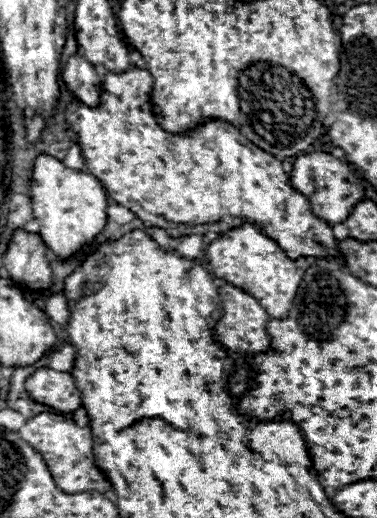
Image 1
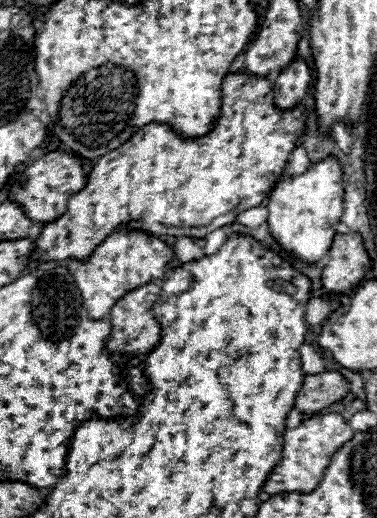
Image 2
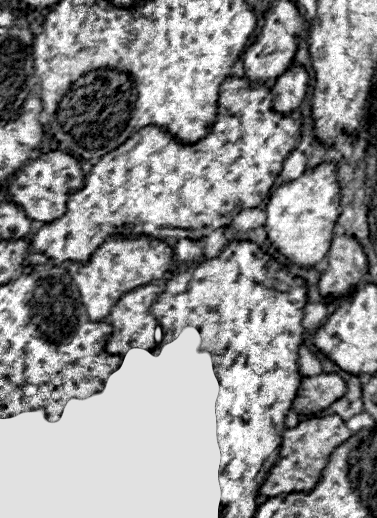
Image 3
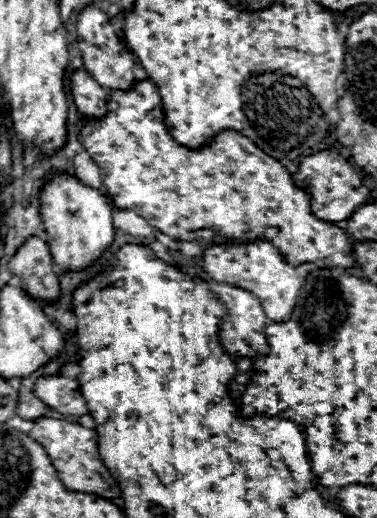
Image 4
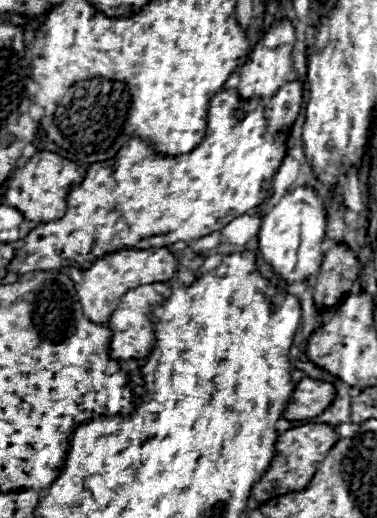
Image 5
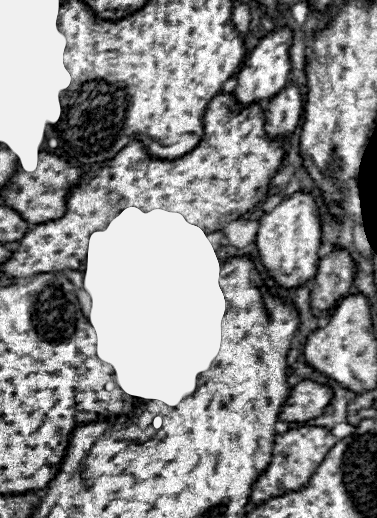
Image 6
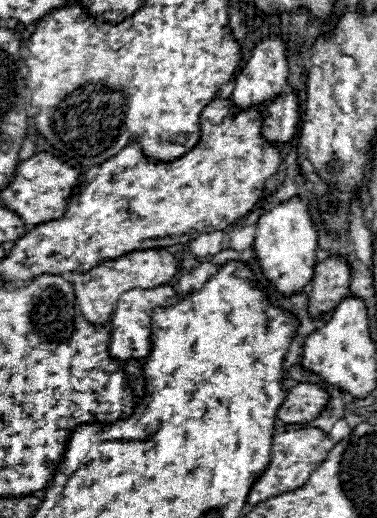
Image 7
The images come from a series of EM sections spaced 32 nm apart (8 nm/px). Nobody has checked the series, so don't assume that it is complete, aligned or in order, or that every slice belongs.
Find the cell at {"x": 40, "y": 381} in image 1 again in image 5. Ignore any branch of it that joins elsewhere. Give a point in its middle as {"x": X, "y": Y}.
{"x": 312, "y": 397}

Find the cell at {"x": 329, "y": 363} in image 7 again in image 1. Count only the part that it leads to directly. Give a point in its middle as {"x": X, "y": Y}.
{"x": 16, "y": 332}

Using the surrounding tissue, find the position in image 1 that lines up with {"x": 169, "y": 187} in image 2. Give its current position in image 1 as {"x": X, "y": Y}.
{"x": 207, "y": 187}

